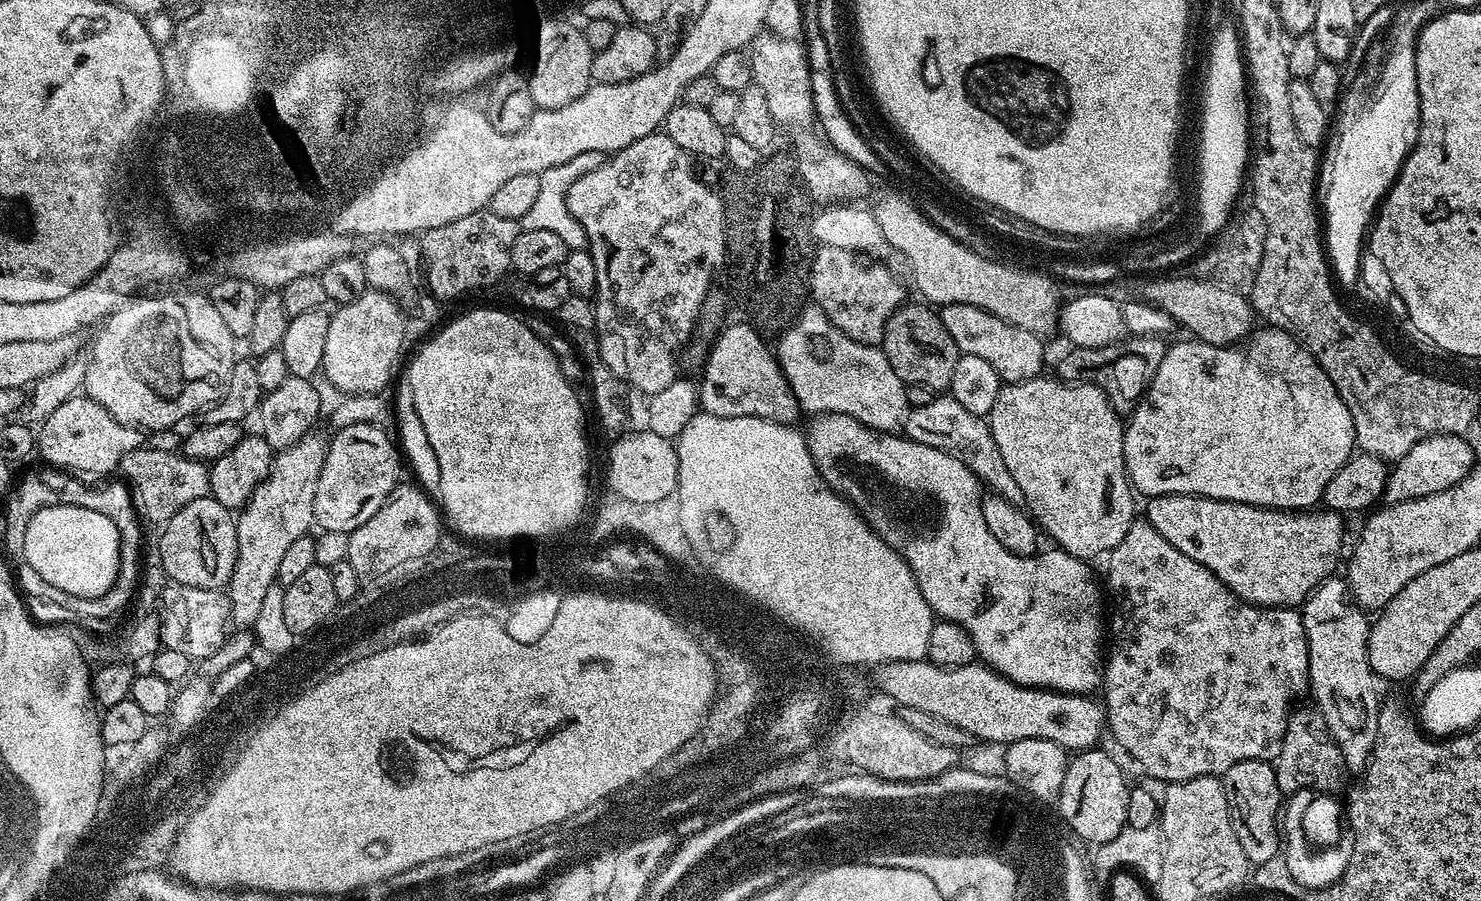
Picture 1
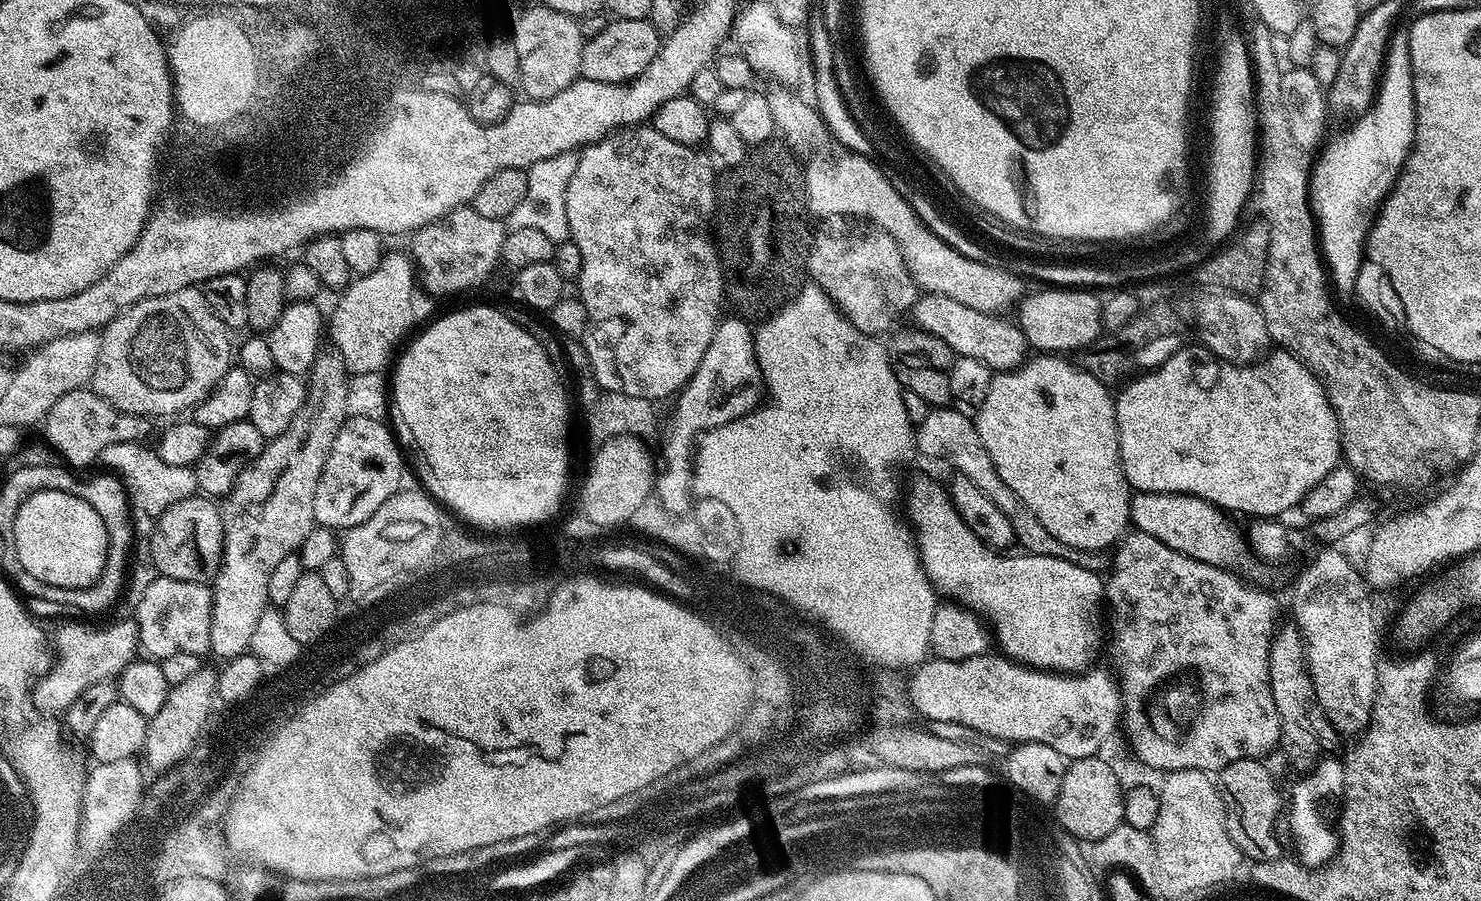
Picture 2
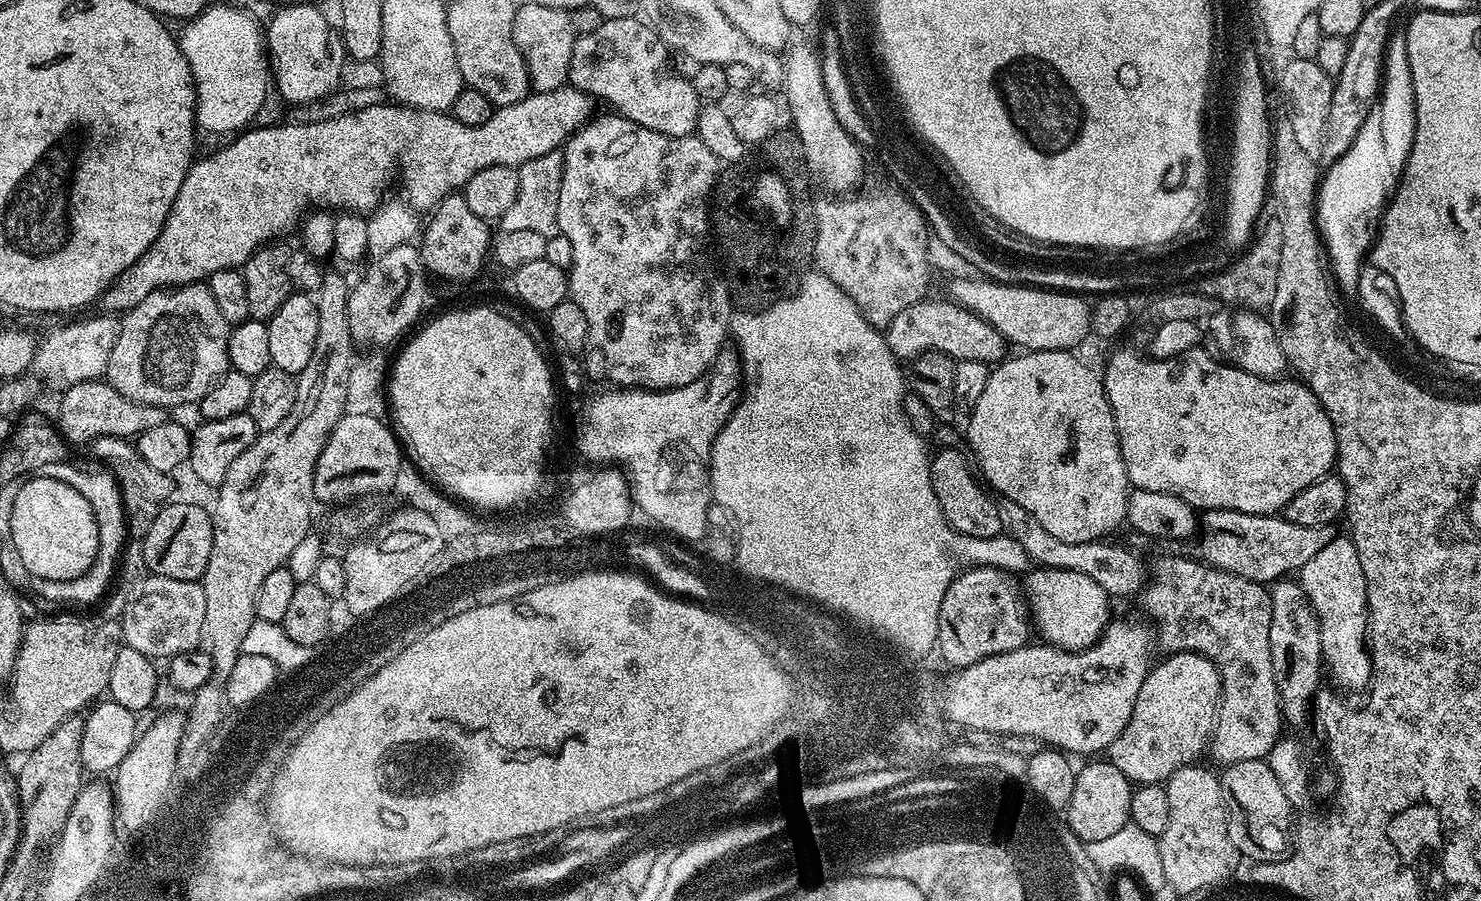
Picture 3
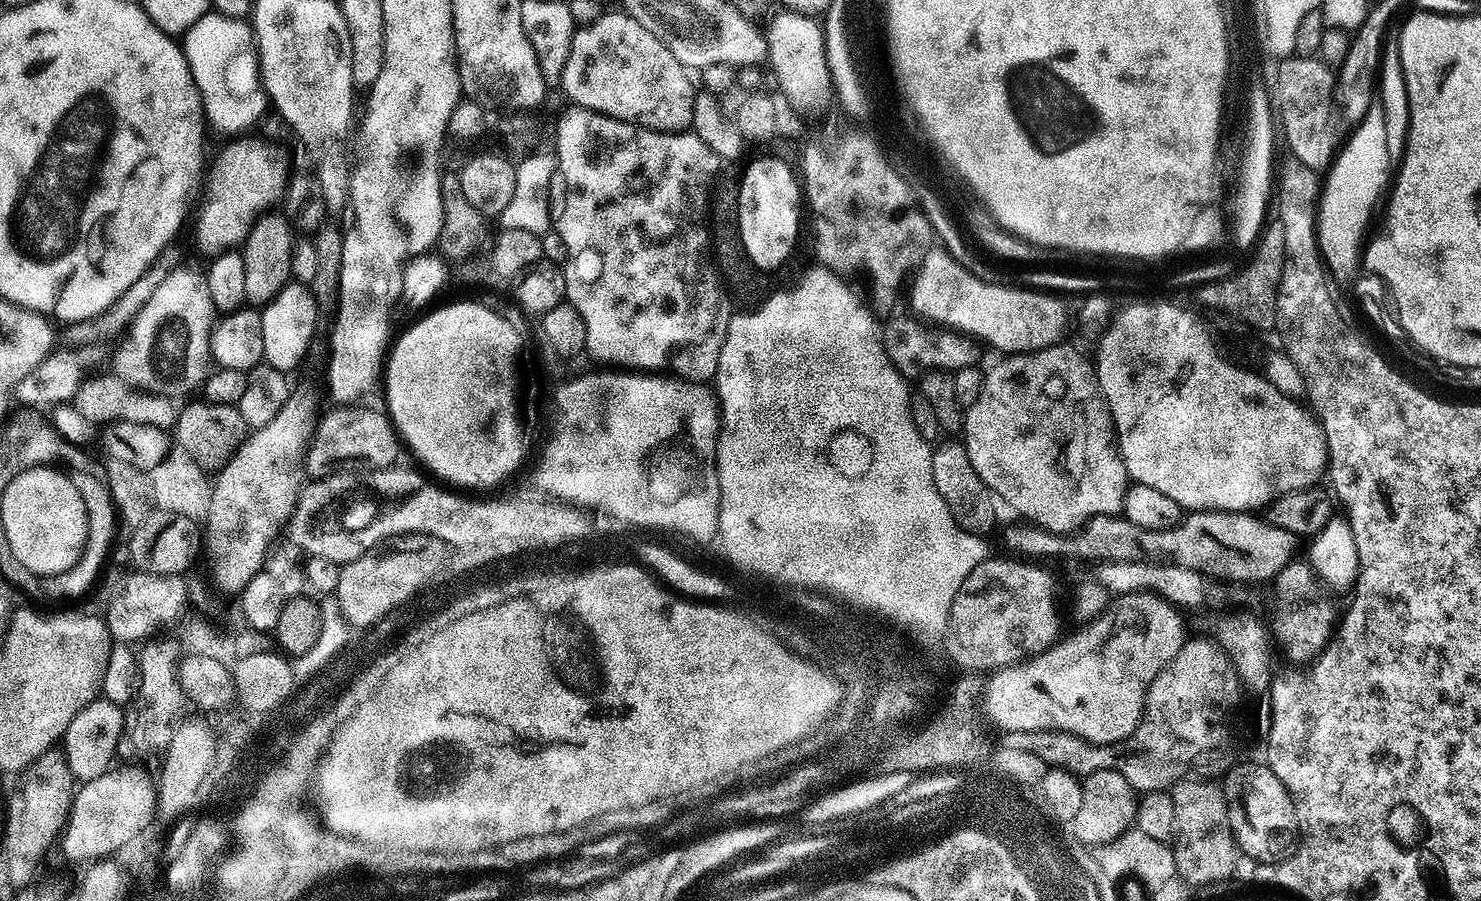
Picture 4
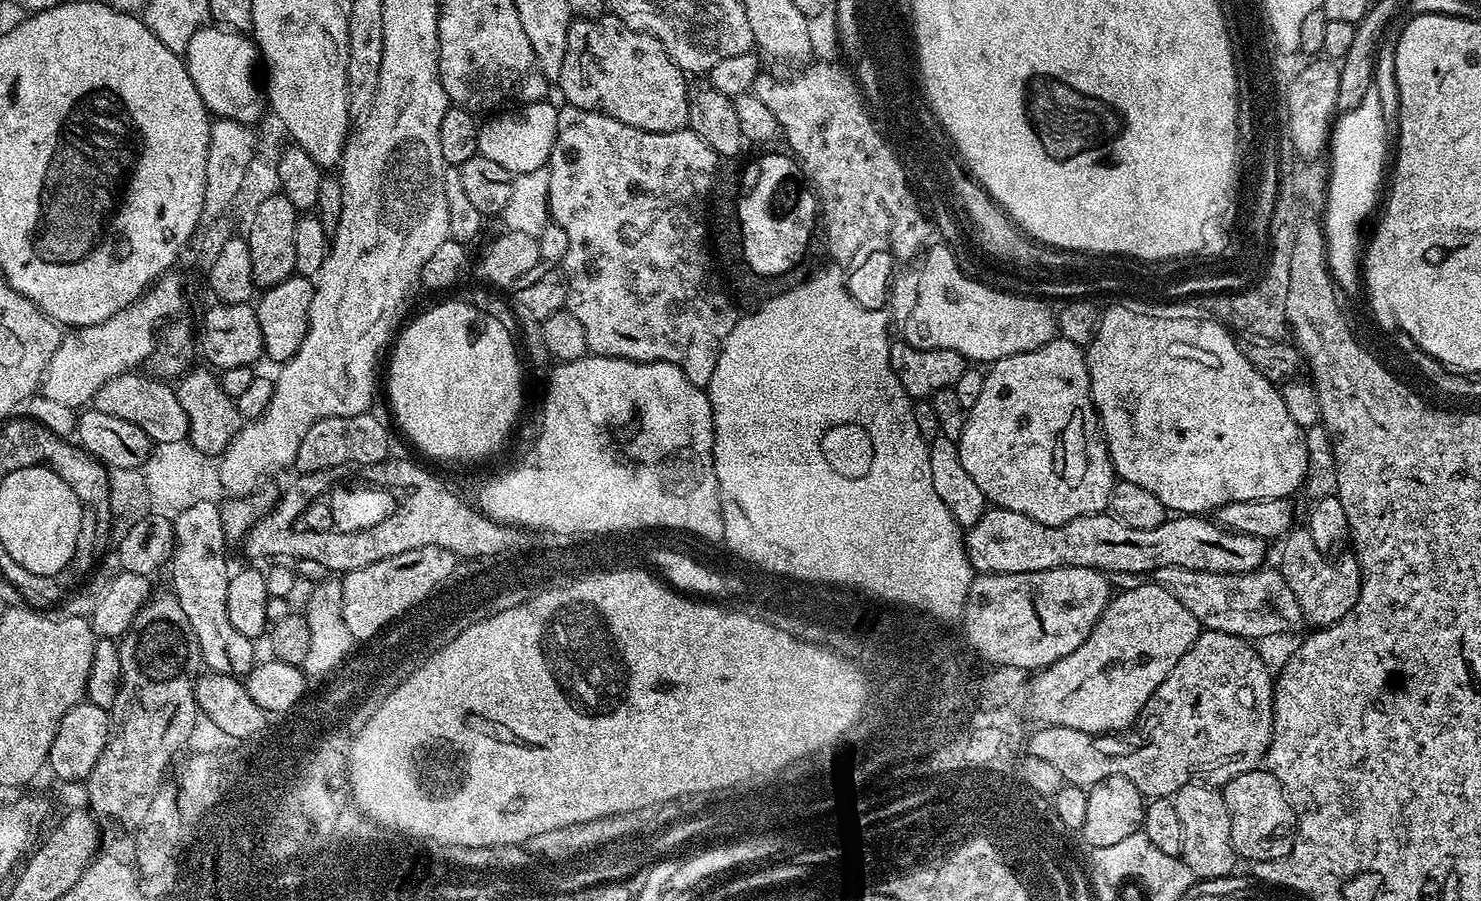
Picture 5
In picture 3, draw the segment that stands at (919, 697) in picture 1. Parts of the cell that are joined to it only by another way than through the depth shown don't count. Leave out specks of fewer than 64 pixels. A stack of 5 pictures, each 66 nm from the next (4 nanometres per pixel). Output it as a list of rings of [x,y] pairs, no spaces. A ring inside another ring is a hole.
[[[1113,619],[1099,640],[1080,652],[1067,652],[1044,642],[1032,642],[1013,652],[994,654],[982,662],[957,668],[947,677],[948,689],[942,692],[943,715],[949,721],[952,719],[961,724],[964,730],[973,728],[1022,734],[1066,754],[1077,752],[1080,756],[1091,757],[1103,753],[1126,730],[1138,690],[1142,690],[1142,682],[1154,664],[1152,647],[1157,647],[1158,640],[1153,625],[1147,619],[1139,619]]]

